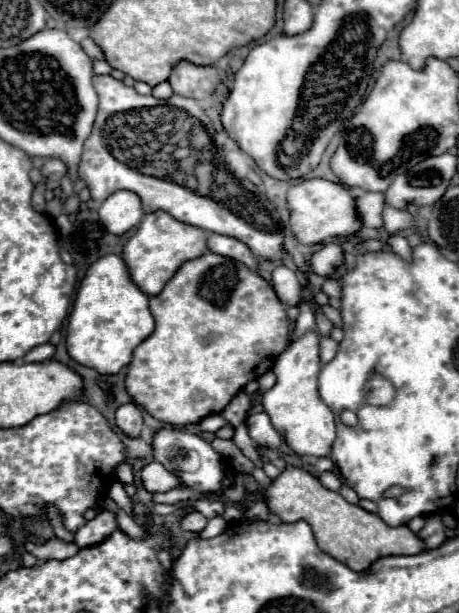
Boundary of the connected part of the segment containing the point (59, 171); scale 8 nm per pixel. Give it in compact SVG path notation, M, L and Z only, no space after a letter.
M48 158L48 160L44 162L44 166L40 168L40 172L42 172L42 176L44 176L46 180L58 182L58 180L60 180L60 178L66 174L66 166L64 166L60 160Z

